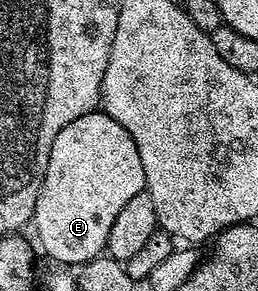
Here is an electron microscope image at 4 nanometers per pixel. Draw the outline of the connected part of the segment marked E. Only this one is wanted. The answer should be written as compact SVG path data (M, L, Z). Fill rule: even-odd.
M100 110L96 112L88 112L83 114L83 118L75 118L75 122L71 122L67 126L63 126L63 130L59 130L59 134L55 134L55 142L51 142L51 154L49 155L49 161L47 162L47 170L45 171L45 181L43 186L39 190L39 198L35 202L35 210L33 211L33 219L31 221L32 227L37 227L37 240L36 243L39 245L41 243L41 248L50 256L53 260L58 260L58 265L61 266L71 266L69 264L74 264L74 266L80 266L85 264L89 260L94 260L96 256L102 255L105 252L105 243L107 242L107 234L111 234L111 226L115 222L115 217L119 214L119 210L123 210L123 206L127 206L127 202L131 202L131 198L135 198L135 194L145 191L145 175L143 174L143 162L139 162L139 150L135 150L135 142L131 142L131 134L127 134L127 130L123 130L123 126L119 126L119 122L115 122L115 118L111 118L106 112Z

